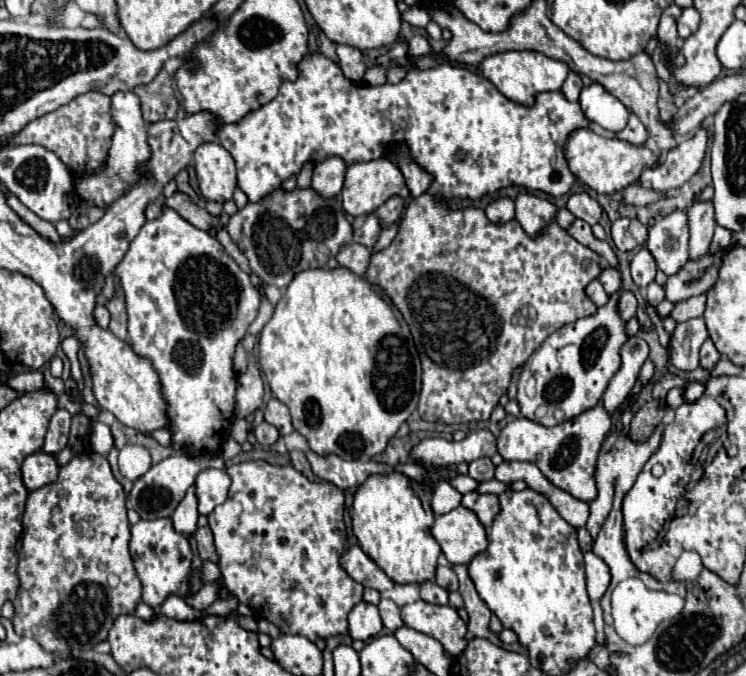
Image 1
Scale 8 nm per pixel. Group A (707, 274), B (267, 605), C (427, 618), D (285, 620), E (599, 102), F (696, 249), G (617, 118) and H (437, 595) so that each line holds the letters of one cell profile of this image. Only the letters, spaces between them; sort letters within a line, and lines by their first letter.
A
B D
C
E G
F
H

